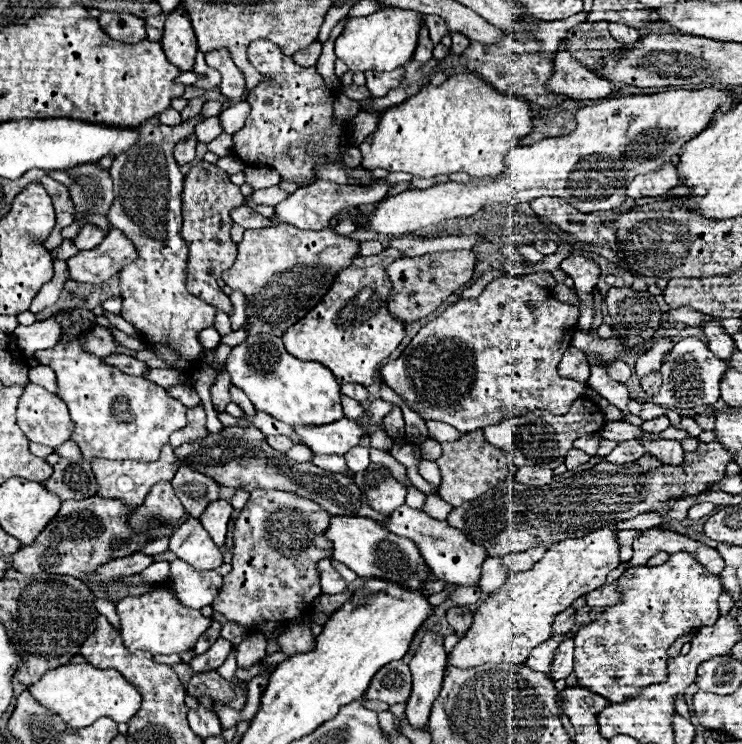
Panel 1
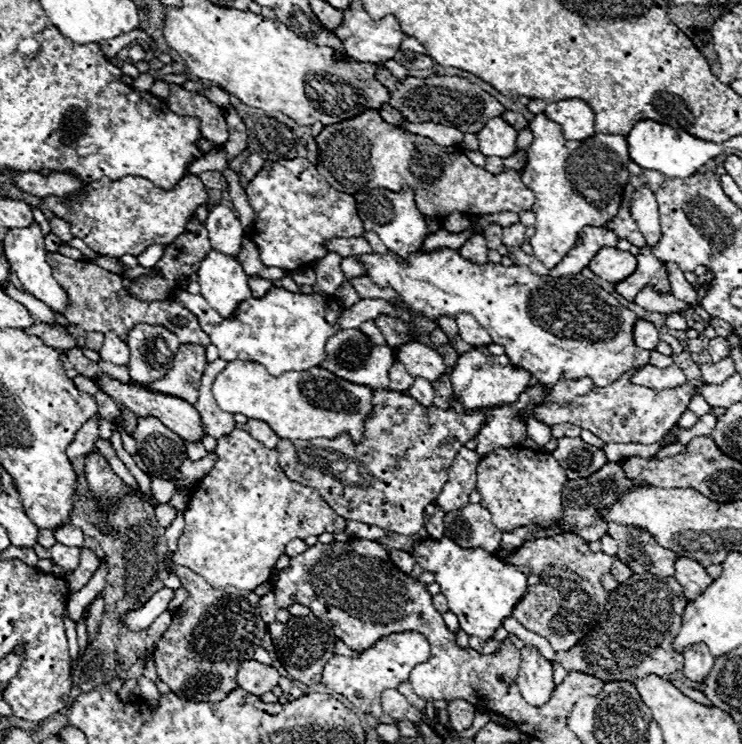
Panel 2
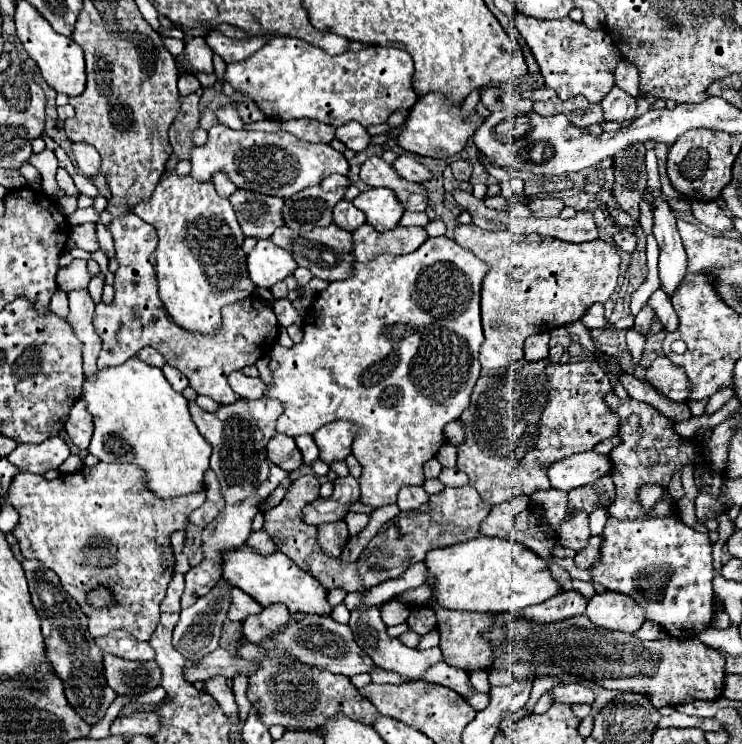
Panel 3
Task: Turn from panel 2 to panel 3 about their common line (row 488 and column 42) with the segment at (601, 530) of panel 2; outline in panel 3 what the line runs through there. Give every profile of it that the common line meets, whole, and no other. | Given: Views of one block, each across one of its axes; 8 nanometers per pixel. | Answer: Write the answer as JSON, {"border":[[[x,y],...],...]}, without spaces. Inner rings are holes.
{"border":[[[24,560],[22,568],[28,578],[30,594],[32,594],[32,604],[42,620],[42,634],[46,638],[46,652],[50,658],[50,664],[58,678],[64,684],[64,694],[70,702],[70,706],[88,722],[88,724],[98,724],[108,706],[114,702],[116,692],[108,688],[104,680],[104,668],[102,668],[102,650],[94,644],[92,634],[86,630],[88,628],[88,618],[76,604],[68,592],[64,592],[58,576],[44,566],[38,560]]]}

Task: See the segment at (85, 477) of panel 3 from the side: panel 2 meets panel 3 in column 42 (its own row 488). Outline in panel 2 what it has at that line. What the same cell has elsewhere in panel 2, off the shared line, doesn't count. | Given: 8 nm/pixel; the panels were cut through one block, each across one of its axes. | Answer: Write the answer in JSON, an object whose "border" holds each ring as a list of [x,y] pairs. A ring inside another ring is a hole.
{"border":[[[496,448],[478,462],[476,474],[476,488],[482,494],[480,504],[488,508],[492,522],[500,528],[500,532],[512,532],[520,526],[550,528],[562,520],[562,488],[568,478],[550,452],[536,452],[530,448]]]}

